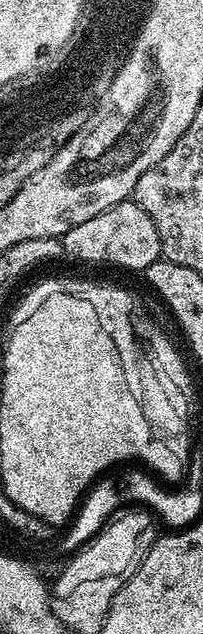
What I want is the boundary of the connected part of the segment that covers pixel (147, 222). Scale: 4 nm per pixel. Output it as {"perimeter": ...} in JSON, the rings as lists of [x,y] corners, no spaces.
{"perimeter":[[[133,199],[124,200],[121,204],[104,210],[104,214],[96,214],[96,218],[88,218],[88,222],[80,222],[80,226],[72,226],[72,230],[65,232],[60,239],[63,253],[78,260],[74,262],[87,260],[90,264],[115,264],[118,268],[144,270],[162,256],[160,234],[156,234],[156,222],[152,222],[150,215],[139,204],[135,204]]]}

